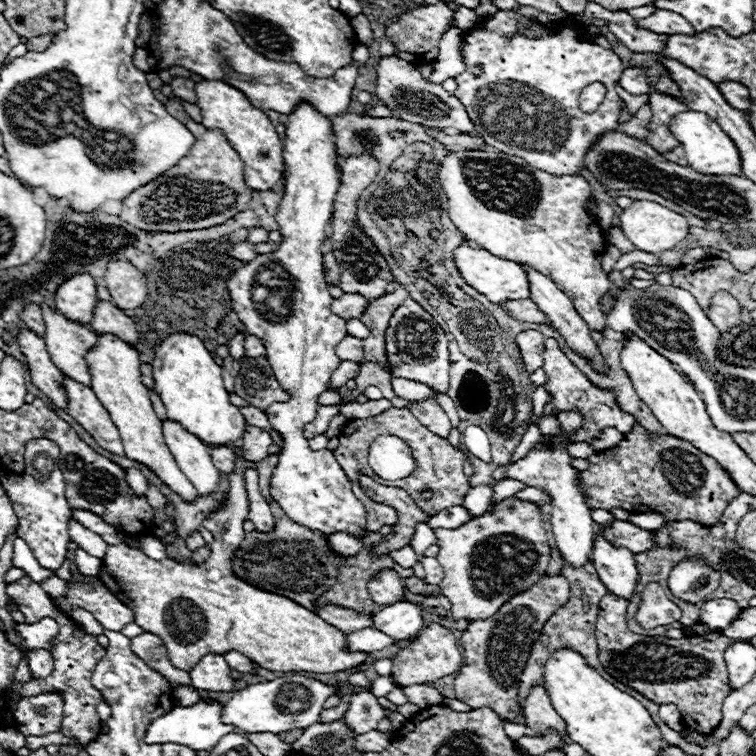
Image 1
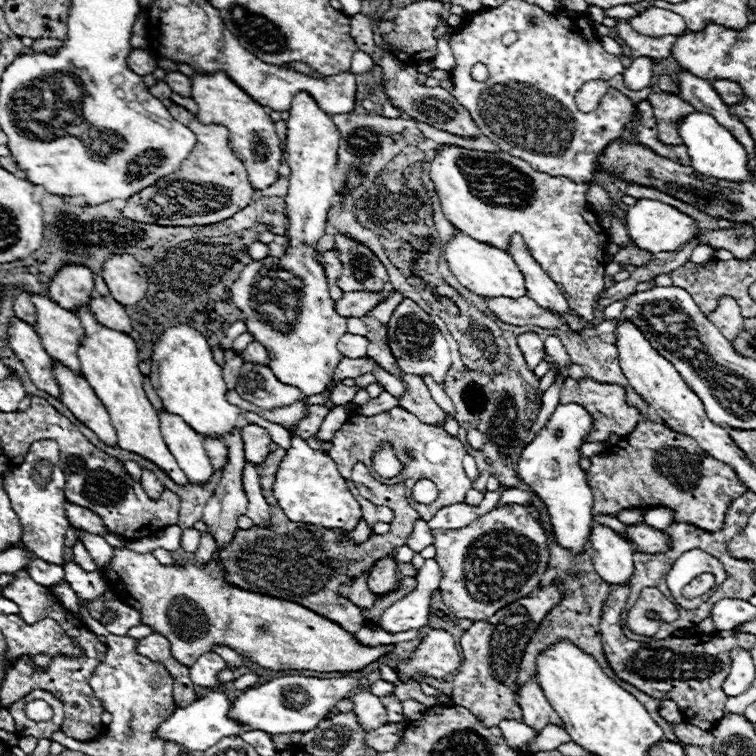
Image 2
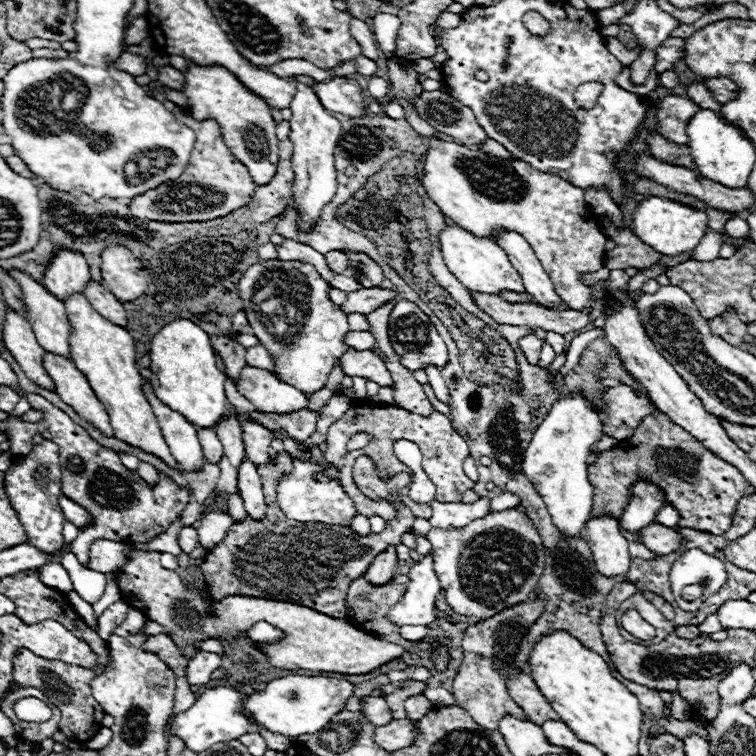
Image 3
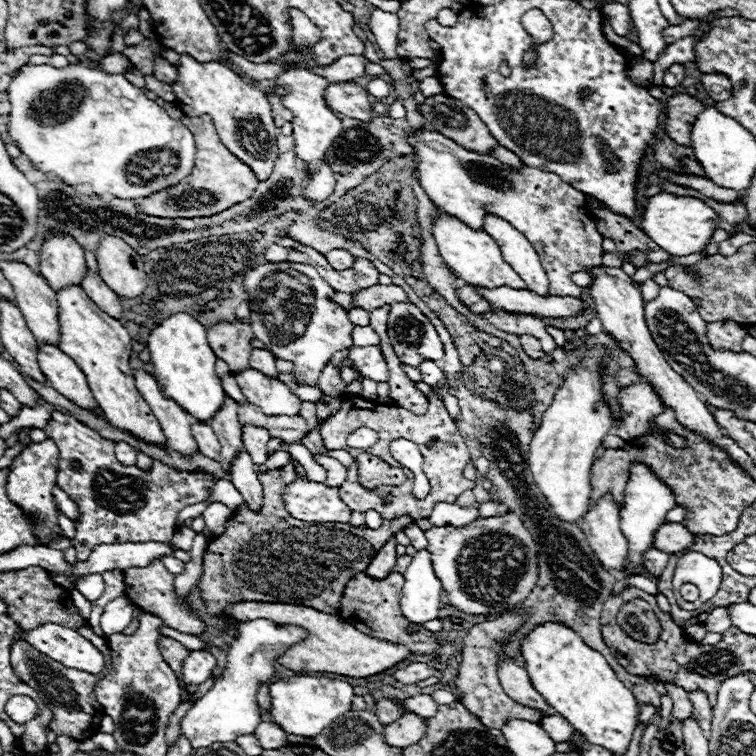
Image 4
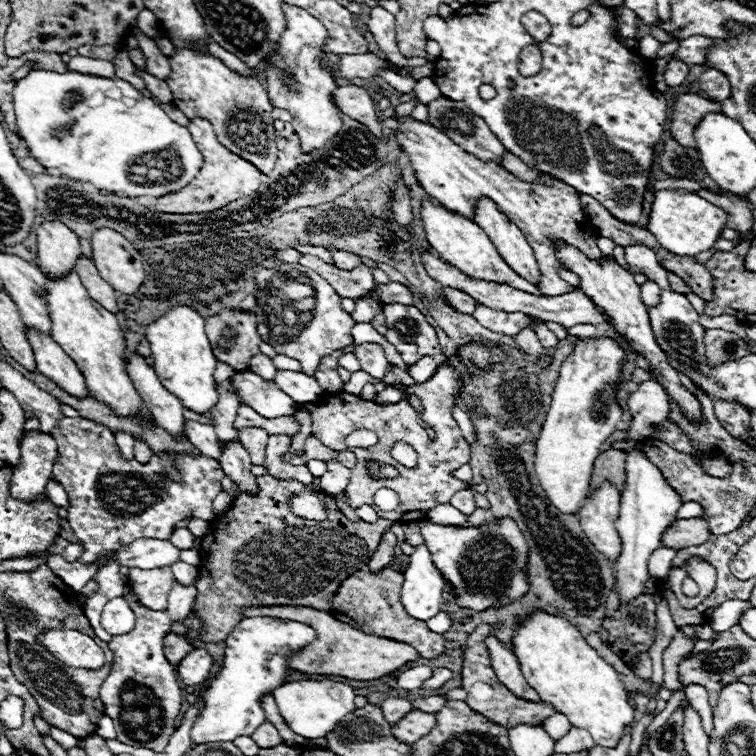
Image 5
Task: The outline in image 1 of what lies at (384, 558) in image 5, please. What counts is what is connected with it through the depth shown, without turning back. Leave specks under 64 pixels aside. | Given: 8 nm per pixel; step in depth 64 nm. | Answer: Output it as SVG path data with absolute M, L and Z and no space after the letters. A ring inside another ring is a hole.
M382 570L376 574L376 578L368 582L368 592L378 606L390 606L394 602L406 600L402 578L394 570Z

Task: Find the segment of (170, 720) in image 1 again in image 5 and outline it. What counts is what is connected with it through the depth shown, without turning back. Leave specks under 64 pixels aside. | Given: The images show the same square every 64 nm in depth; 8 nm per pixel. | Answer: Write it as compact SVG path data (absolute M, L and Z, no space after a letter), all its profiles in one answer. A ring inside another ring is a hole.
M242 618L224 640L224 666L212 680L204 696L204 708L192 724L192 742L232 742L238 736L250 736L262 722L266 722L266 714L260 708L260 696L286 682L288 656L310 644L314 638L316 632L300 622L282 622L278 618Z

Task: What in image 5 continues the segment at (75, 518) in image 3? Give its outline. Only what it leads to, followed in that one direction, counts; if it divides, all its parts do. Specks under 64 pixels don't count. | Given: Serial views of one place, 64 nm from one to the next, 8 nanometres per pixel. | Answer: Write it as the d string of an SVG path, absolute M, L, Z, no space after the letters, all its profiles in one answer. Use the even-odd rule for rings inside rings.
M52 480L52 482L48 482L48 498L58 506L58 508L70 508L70 500L68 500L68 494L64 492L64 488L56 482L56 480Z

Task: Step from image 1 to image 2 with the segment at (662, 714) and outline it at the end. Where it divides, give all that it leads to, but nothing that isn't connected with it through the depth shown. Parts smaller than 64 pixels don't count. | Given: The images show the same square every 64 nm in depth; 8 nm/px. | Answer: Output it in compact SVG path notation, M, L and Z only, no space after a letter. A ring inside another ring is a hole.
M664 700L662 704L660 704L660 716L668 722L668 724L680 724L684 718L682 718L682 714L680 714L680 710L678 710L678 706L672 702L672 700Z

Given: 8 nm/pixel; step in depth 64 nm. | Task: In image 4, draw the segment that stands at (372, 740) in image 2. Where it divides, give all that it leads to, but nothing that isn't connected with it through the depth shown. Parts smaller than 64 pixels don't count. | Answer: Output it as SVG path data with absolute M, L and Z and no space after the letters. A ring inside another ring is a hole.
M404 714L392 724L384 726L384 740L388 746L394 748L406 748L416 744L424 736L424 718L414 716L414 714Z

